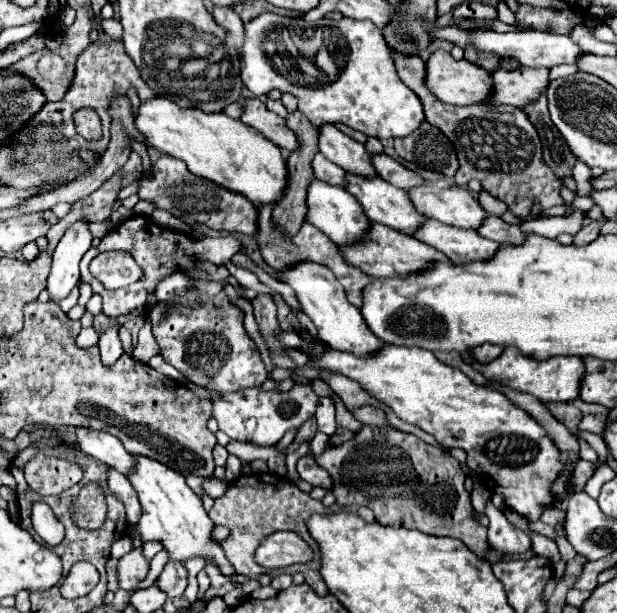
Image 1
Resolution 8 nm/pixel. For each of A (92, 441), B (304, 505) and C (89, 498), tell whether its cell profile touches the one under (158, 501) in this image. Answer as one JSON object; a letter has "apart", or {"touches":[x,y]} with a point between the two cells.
{"A":{"touches":[132,465]},"B":{"touches":[226,557]},"C":"apart"}

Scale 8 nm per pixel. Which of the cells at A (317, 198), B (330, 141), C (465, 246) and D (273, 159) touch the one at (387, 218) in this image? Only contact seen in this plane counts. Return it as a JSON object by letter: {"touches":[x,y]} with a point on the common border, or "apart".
{"A":{"touches":[358,202]},"B":{"touches":[360,175]},"C":{"touches":[419,226]},"D":"apart"}

